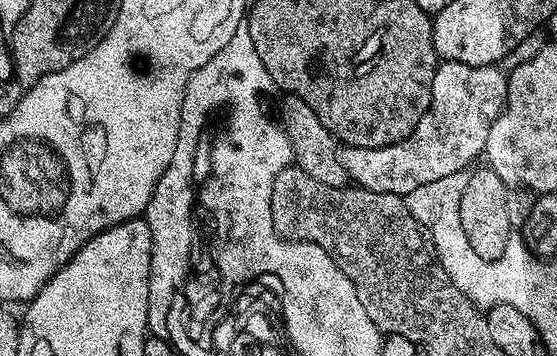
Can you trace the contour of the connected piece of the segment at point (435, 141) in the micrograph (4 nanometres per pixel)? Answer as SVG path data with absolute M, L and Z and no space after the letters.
M441 61L436 68L430 104L422 120L418 120L411 136L398 144L390 144L382 148L344 146L340 150L342 168L346 168L349 179L359 189L401 196L414 192L414 188L422 188L422 184L442 180L442 176L454 176L467 171L473 165L471 162L484 154L484 145L490 136L490 128L494 120L498 120L498 116L503 112L504 102L507 99L508 74L499 65L471 66L470 64Z

